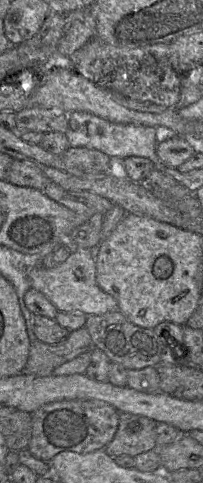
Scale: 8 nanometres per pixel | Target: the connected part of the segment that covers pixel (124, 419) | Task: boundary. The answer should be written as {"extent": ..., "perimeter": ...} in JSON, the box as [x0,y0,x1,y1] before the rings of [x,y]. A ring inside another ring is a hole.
{"extent":[103,412,157,456],"perimeter":[[[119,412],[119,424],[113,439],[103,450],[111,456],[138,454],[157,449],[156,421],[144,416]]]}

